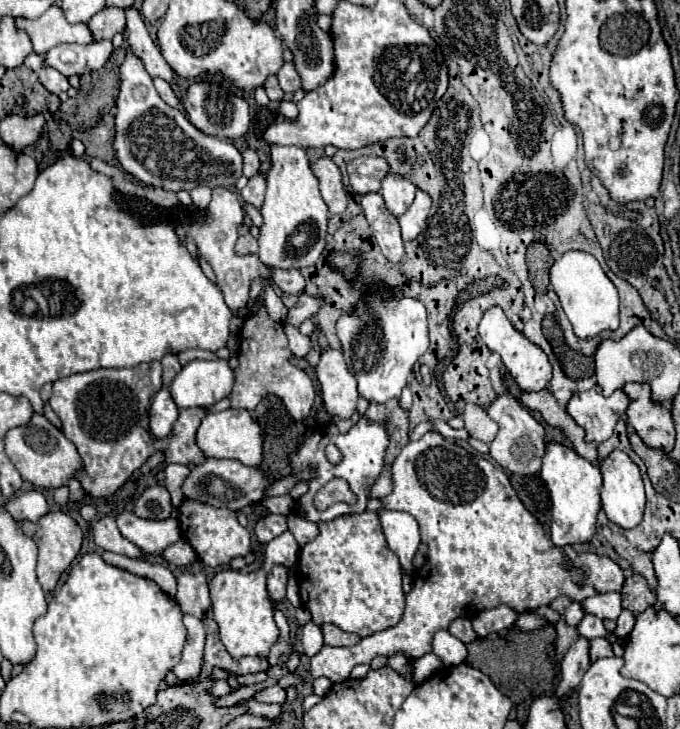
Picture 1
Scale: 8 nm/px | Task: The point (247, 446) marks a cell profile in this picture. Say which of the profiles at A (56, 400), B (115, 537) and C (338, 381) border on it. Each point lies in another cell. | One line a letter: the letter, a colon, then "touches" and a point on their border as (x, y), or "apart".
A: touches (195, 436)
B: apart
C: apart

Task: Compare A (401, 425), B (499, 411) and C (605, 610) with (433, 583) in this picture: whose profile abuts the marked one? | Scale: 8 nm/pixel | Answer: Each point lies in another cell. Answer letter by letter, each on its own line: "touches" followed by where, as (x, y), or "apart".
A: touches (399, 452)
B: touches (501, 467)
C: touches (588, 597)

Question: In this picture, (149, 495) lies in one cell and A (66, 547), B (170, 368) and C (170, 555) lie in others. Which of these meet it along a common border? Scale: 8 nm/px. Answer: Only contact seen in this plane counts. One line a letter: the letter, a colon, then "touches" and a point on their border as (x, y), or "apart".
A: apart
B: apart
C: apart

